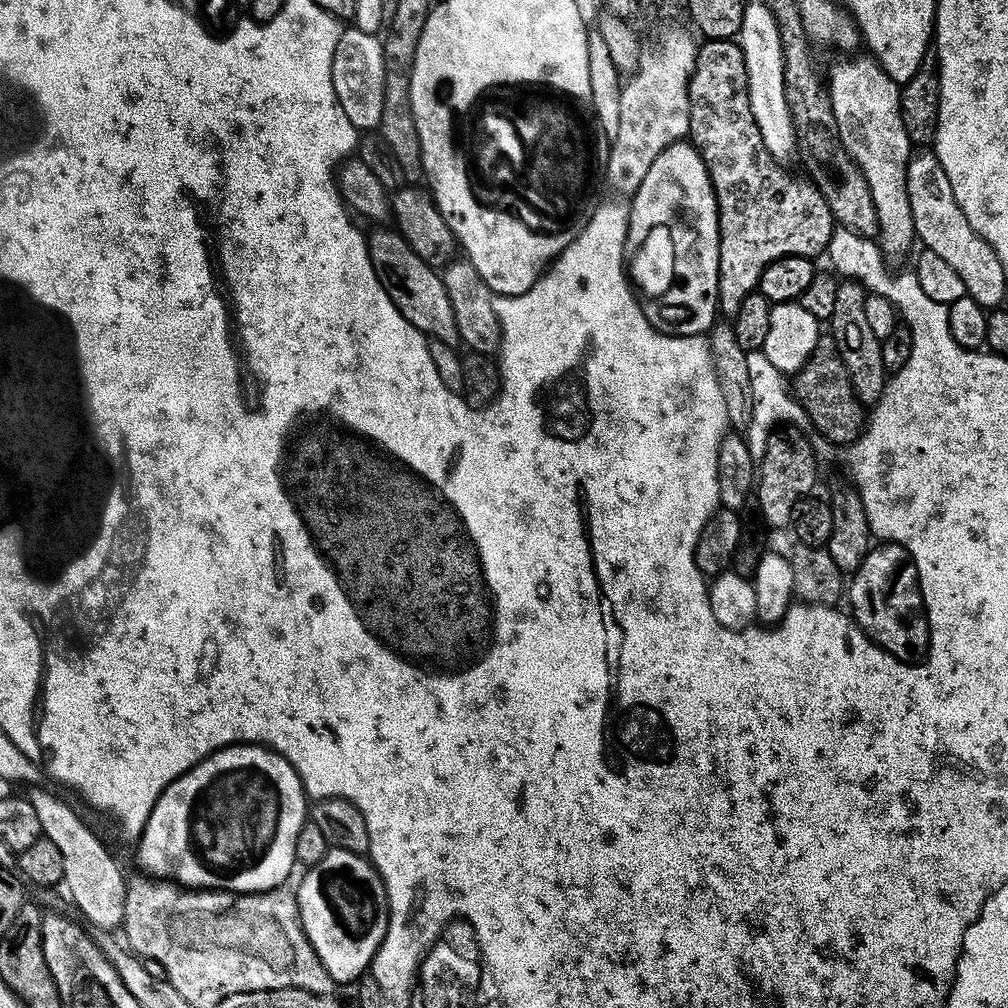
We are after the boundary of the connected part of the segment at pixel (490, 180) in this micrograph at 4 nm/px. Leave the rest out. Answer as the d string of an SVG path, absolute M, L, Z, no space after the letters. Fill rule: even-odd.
M501 84L493 88L489 88L487 92L481 93L476 99L476 103L472 105L467 113L468 125L464 128L464 144L462 140L462 152L465 157L468 157L468 166L471 171L468 181L472 187L472 193L476 195L481 204L496 206L501 203L500 194L504 193L506 199L509 200L506 204L507 211L512 215L517 216L523 224L530 226L535 232L568 232L569 230L578 230L587 223L592 212L597 206L600 192L600 180L605 179L605 165L608 163L608 154L606 151L606 137L600 131L600 125L596 122L596 116L583 103L577 102L572 97L565 94L548 94L552 96L543 96L543 91L534 90L530 84ZM476 170L488 172L486 174L476 174Z

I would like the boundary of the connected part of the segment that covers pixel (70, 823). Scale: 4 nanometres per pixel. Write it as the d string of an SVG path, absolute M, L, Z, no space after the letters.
M36 786L27 793L26 798L38 814L38 823L44 831L43 839L54 842L62 853L64 866L63 887L68 888L68 896L76 903L76 908L85 916L93 929L116 930L124 923L124 903L126 902L126 872L120 869L112 852L96 837L96 832L60 797L50 792L43 792L43 787Z

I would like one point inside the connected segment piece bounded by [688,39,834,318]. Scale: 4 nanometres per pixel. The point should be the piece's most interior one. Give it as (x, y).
(764, 214)

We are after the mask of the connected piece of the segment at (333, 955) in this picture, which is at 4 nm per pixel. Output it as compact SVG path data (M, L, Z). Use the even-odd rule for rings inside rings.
M329 847L326 858L303 873L300 885L294 888L296 905L300 911L300 925L318 958L322 958L322 966L334 978L337 985L351 985L369 971L374 954L386 934L388 925L388 899L386 886L367 855L341 848Z

